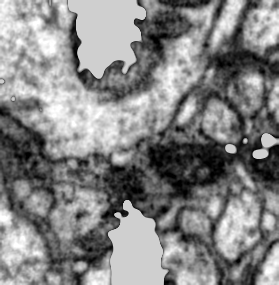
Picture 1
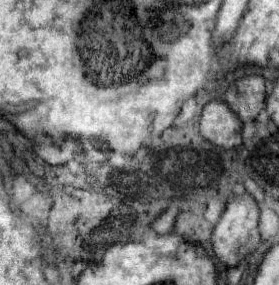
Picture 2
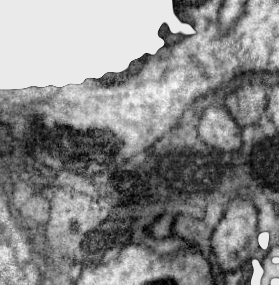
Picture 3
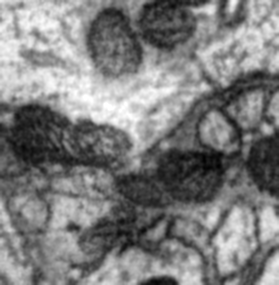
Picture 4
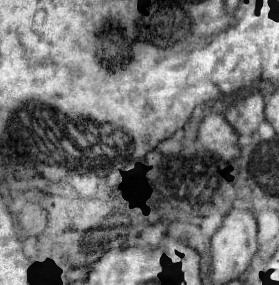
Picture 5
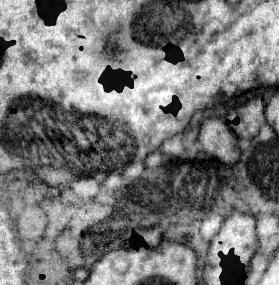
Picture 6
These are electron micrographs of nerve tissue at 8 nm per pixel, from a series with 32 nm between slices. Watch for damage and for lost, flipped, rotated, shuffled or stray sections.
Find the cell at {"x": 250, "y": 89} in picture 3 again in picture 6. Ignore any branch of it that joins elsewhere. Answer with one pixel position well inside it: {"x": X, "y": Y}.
{"x": 246, "y": 120}

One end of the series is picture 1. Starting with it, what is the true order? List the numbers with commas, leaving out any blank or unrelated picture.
1, 2, 3, 4, 5, 6

